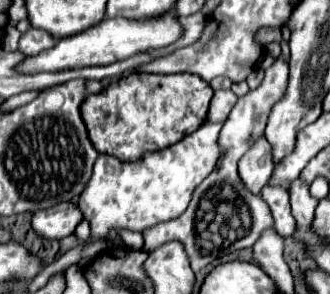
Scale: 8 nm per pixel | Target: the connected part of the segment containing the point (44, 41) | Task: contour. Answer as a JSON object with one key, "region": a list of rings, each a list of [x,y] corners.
{"region":[[[30,27],[30,29],[20,37],[20,47],[18,47],[18,51],[22,51],[22,53],[28,55],[28,57],[34,57],[34,55],[42,53],[44,49],[54,47],[54,43],[56,43],[56,41],[50,37],[50,33],[42,31],[42,29]]]}

